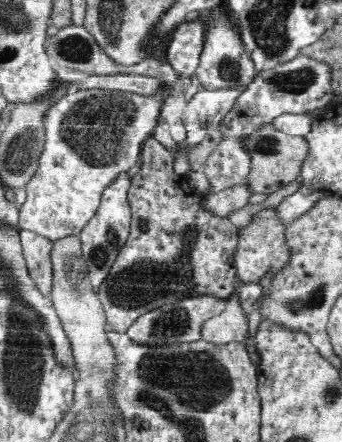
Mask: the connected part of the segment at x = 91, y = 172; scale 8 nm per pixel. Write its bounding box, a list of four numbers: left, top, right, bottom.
[18,85,166,241]

